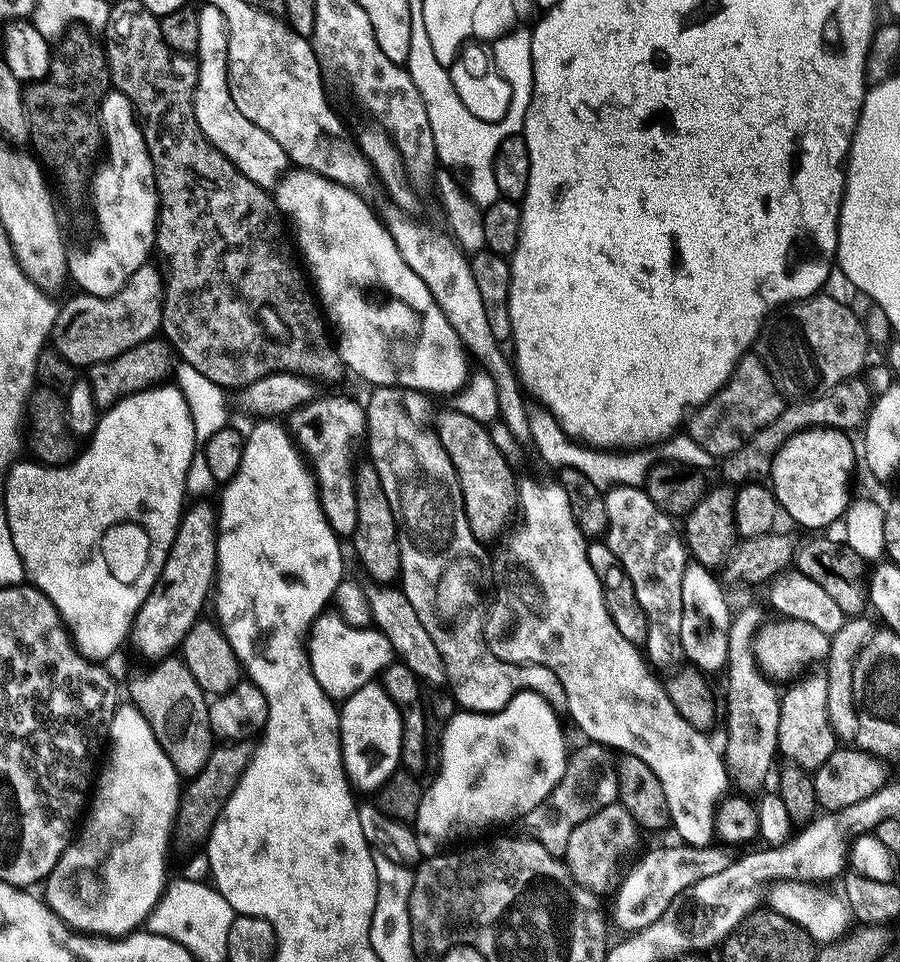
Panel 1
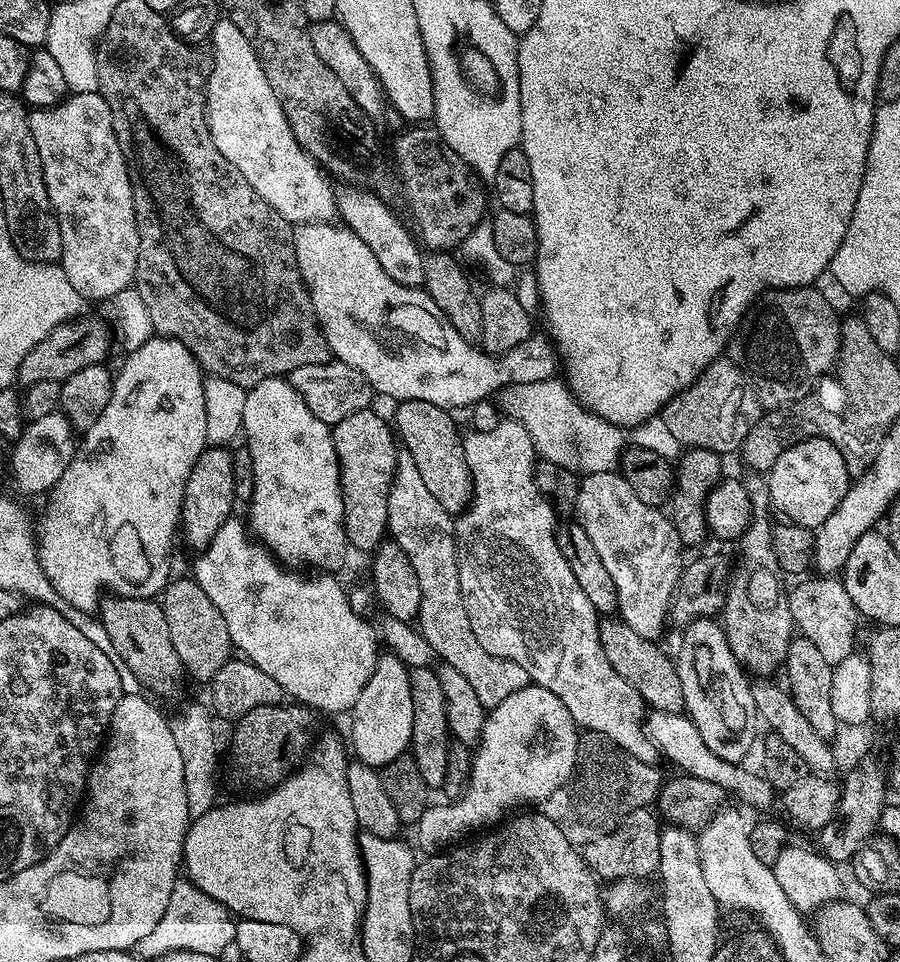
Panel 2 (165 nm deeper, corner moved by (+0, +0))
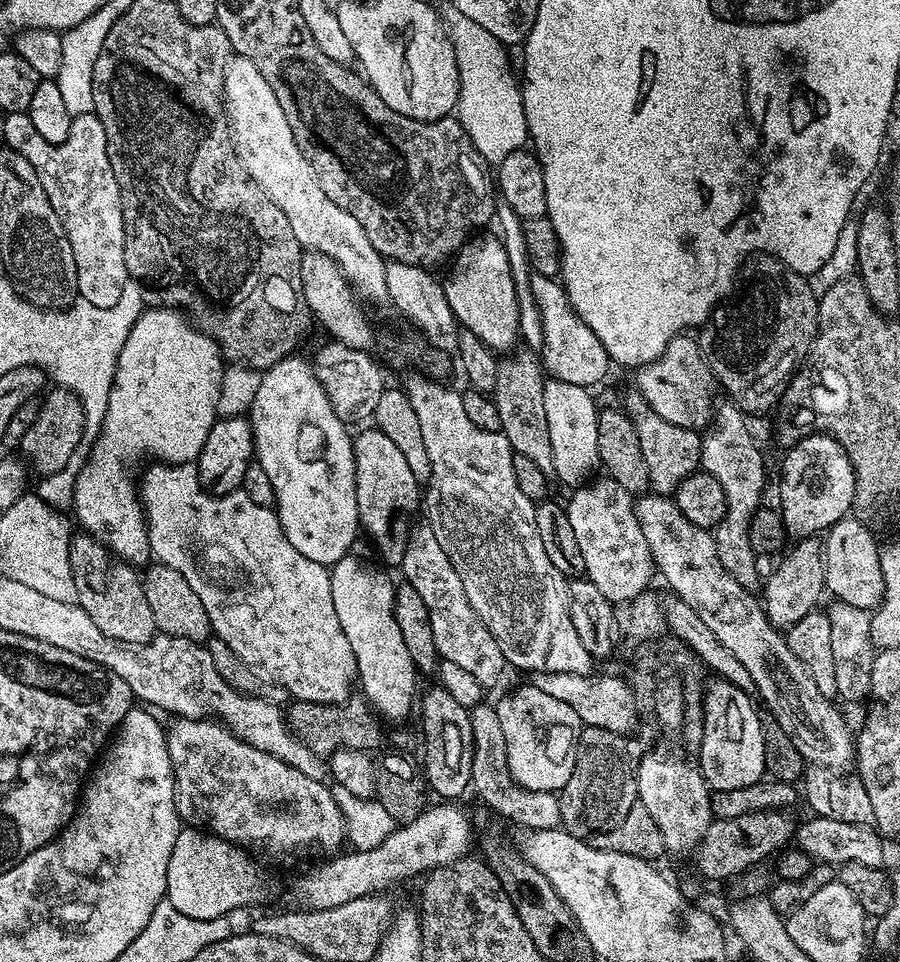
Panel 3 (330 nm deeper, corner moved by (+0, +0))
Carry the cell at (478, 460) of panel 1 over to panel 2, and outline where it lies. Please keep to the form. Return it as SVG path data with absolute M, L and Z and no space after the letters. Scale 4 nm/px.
M402 400L395 405L396 420L394 428L399 439L406 447L407 455L414 458L426 490L438 498L438 502L447 512L459 514L468 507L472 498L472 472L464 457L466 451L462 443L462 432L456 429L452 421L453 413L446 408L434 406L434 402L421 400Z

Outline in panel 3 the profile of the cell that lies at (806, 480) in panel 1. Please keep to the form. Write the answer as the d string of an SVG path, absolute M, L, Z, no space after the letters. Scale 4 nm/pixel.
M813 434L798 442L783 453L784 465L780 468L780 504L778 511L784 519L784 530L789 537L797 541L819 537L839 520L845 519L852 511L852 499L855 492L855 475L851 463L844 453L839 439L835 435L819 436Z

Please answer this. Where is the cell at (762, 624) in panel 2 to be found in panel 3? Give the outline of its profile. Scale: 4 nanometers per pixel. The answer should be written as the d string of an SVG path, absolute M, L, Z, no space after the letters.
M727 403L715 409L714 427L707 433L709 436L705 435L701 439L700 468L718 478L718 483L726 494L726 514L714 529L718 558L741 587L752 590L761 580L760 572L756 569L758 554L752 549L748 527L752 525L752 515L762 506L763 500L760 499L764 496L764 456L744 421L745 413L735 403Z

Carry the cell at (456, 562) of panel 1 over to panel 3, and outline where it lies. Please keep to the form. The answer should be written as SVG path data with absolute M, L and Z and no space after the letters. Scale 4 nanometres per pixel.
M428 523L411 529L404 551L403 568L403 579L418 590L422 602L426 602L426 610L430 610L430 626L434 630L434 642L441 657L474 674L480 684L491 686L506 669L504 655L490 630L480 621L480 615L470 606L466 590L462 590L462 578L458 578L450 566L446 550L438 546L438 538L434 538L434 530Z

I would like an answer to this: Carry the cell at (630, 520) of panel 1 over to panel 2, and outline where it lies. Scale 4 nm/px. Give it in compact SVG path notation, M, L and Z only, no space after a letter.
M596 471L587 473L579 483L579 490L574 499L574 505L576 505L577 514L580 515L577 516L578 522L586 530L586 534L590 534L590 542L594 542L594 550L598 550L598 554L602 558L602 563L606 566L606 571L609 572L610 578L614 578L614 590L616 591L619 619L624 620L626 626L630 626L630 630L634 630L634 634L642 634L642 638L646 638L647 640L659 641L661 639L660 635L664 632L664 623L667 622L668 616L670 617L670 609L676 594L676 588L680 585L680 573L683 572L686 563L686 557L684 557L685 549L680 543L680 539L676 533L676 527L672 525L671 519L661 509L646 506L646 502L642 502L642 498L638 498L638 494L634 493L634 490L631 489L630 482L626 482L623 473L619 471Z

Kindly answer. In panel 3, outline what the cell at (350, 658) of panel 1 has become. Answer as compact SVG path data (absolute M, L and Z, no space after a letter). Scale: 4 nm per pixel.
M152 462L149 465L144 472L144 484L142 480L139 485L138 495L146 513L146 527L152 547L152 556L159 563L170 566L170 570L178 570L178 574L182 574L182 578L186 578L186 582L190 582L194 594L198 594L198 598L202 598L202 606L206 606L206 614L210 618L213 633L218 637L219 643L234 650L234 654L238 654L238 658L242 658L242 662L246 662L250 667L256 669L257 673L263 674L271 683L281 684L289 697L319 704L338 704L347 700L358 680L356 659L354 650L350 650L350 642L346 642L346 634L342 634L342 626L338 622L338 614L334 610L334 594L330 590L329 569L318 562L310 562L310 558L306 558L306 554L298 554L298 550L294 550L294 546L290 546L290 542L282 530L279 515L272 508L263 508L258 506L258 502L250 502L250 498L243 490L237 490L228 495L209 494L200 484L195 463Z

